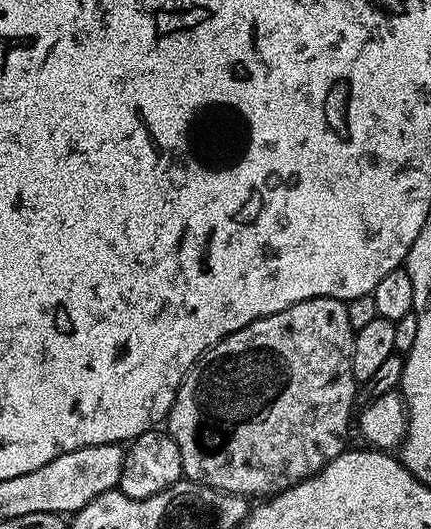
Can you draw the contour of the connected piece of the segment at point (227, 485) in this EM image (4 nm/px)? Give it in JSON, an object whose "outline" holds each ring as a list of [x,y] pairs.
{"outline":[[[316,297],[315,299],[309,299],[308,301],[300,301],[296,305],[292,305],[288,309],[284,309],[280,313],[272,313],[268,317],[260,317],[256,321],[252,321],[248,325],[244,325],[244,329],[240,329],[236,333],[232,333],[228,337],[224,337],[216,345],[212,345],[207,351],[202,354],[200,358],[196,360],[193,367],[191,367],[185,379],[182,380],[180,389],[176,393],[174,403],[170,406],[170,414],[168,416],[168,433],[176,441],[176,445],[180,449],[180,461],[182,462],[182,474],[191,483],[203,483],[205,487],[211,487],[217,491],[227,491],[233,495],[245,495],[247,497],[253,497],[253,495],[262,495],[258,497],[269,497],[272,495],[279,495],[282,491],[287,491],[289,487],[296,486],[300,481],[310,479],[317,471],[322,471],[337,455],[342,454],[347,450],[348,443],[346,443],[346,434],[352,431],[352,416],[355,414],[356,406],[355,401],[360,395],[360,384],[357,379],[354,378],[352,373],[352,349],[354,348],[354,326],[352,321],[348,321],[348,309],[346,303],[341,299],[333,299],[332,297]]]}

